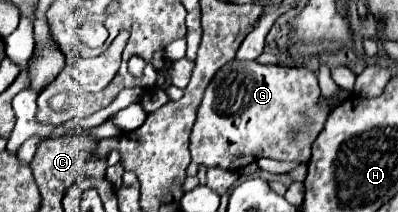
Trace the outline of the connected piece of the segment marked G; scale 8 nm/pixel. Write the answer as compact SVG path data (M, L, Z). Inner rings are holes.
M232 60L206 86L190 134L192 162L186 173L196 176L198 166L218 166L238 172L258 158L307 163L312 143L324 128L328 114L320 106L318 80L312 70ZM292 128L298 132L294 140L290 136Z

